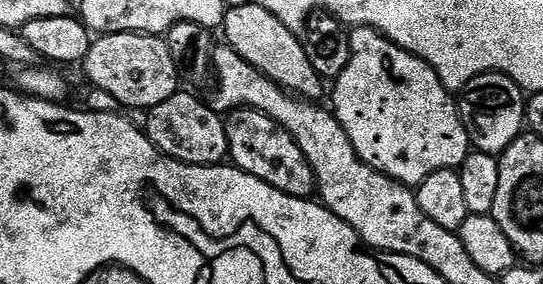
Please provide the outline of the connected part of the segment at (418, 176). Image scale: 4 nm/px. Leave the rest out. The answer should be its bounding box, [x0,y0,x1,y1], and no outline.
[330,27,470,185]

